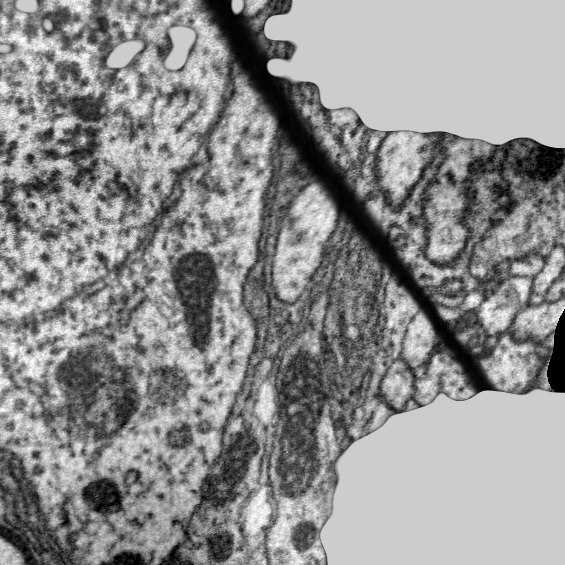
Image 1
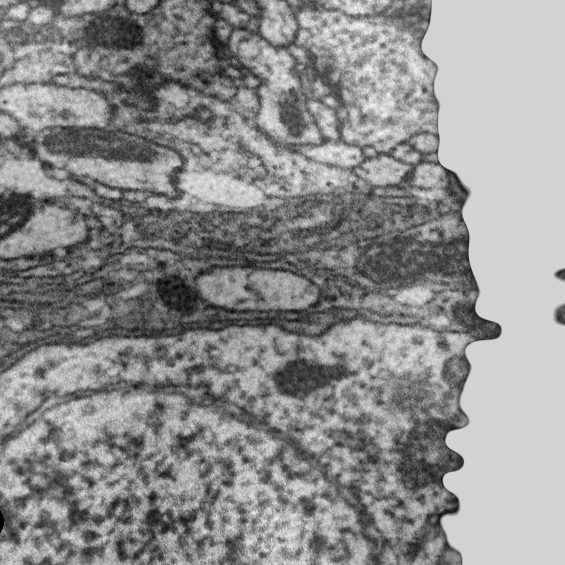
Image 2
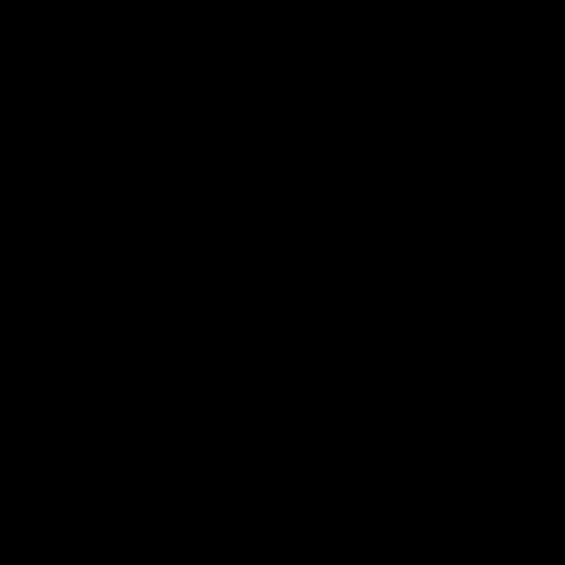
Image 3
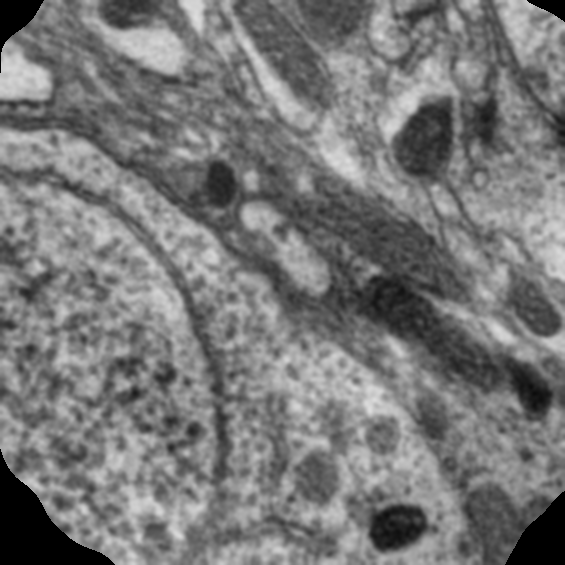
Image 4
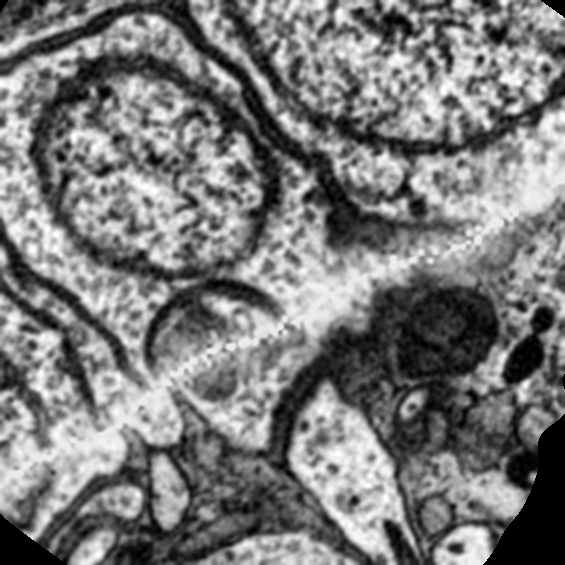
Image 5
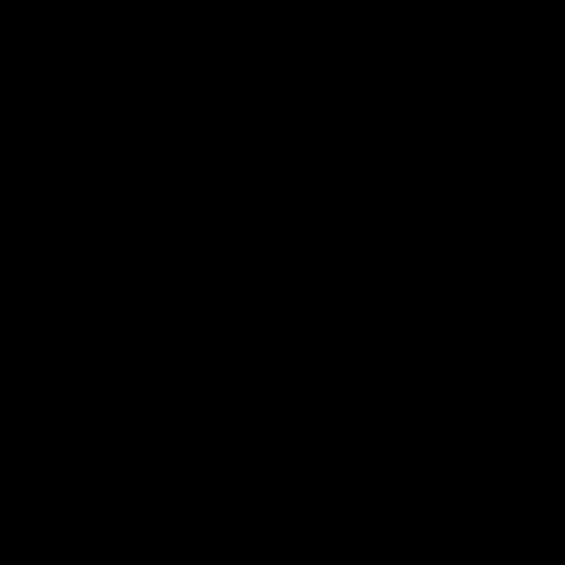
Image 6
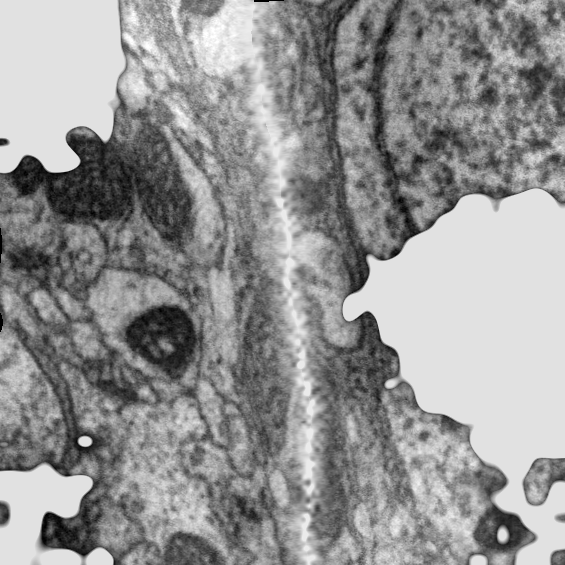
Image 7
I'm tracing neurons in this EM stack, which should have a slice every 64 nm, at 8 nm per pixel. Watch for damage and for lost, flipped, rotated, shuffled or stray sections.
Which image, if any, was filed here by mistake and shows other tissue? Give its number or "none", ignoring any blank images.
5

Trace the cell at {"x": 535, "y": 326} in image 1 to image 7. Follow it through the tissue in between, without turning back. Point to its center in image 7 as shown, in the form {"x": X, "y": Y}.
{"x": 87, "y": 340}

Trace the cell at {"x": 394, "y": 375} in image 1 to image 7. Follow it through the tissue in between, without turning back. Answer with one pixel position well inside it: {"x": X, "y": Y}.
{"x": 242, "y": 448}

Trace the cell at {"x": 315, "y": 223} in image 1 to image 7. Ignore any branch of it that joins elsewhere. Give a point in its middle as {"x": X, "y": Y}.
{"x": 328, "y": 281}

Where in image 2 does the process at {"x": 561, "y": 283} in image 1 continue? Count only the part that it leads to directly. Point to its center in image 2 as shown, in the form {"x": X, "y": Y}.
{"x": 246, "y": 0}

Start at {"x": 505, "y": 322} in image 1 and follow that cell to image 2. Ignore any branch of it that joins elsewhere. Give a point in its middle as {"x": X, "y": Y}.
{"x": 283, "y": 117}

